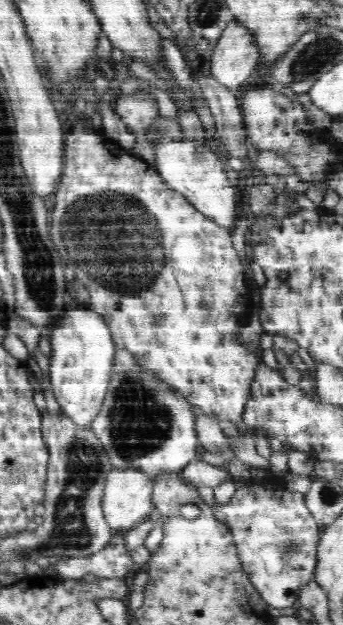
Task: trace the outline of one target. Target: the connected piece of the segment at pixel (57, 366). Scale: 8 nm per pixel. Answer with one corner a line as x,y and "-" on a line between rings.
87,307
66,309
60,320
47,330
51,342
48,376
51,391
56,397
61,411
71,418
79,427
90,425
94,417
101,411
106,393
109,389
112,365
114,363
115,342
107,322

